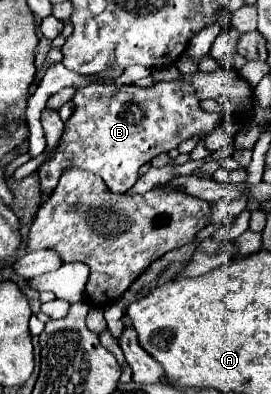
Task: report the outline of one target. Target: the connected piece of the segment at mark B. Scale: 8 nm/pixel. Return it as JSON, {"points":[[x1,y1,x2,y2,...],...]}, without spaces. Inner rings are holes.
{"points":[[218,68,214,72,196,72,190,76,182,74,178,80,154,82,152,86,146,86,146,88,140,88,134,84,114,86,114,84,92,82,74,94,72,102,76,104,76,110,64,126,60,148,56,150,54,158,48,160,46,164,42,164,38,170,42,194,50,194,56,188,62,172,72,166,98,174,112,192,128,192,134,186,134,182,138,180,138,170,144,162,150,162,160,152,170,152,170,150,178,148,180,142,184,142,188,138,204,140,218,124,222,124,226,120,226,116,230,116,230,120,246,120,250,100,252,100,252,86,236,72,230,72,224,68],[206,98,216,100,216,104,224,106,226,112,214,112,214,114,204,112,200,108,200,100,206,100]]}

